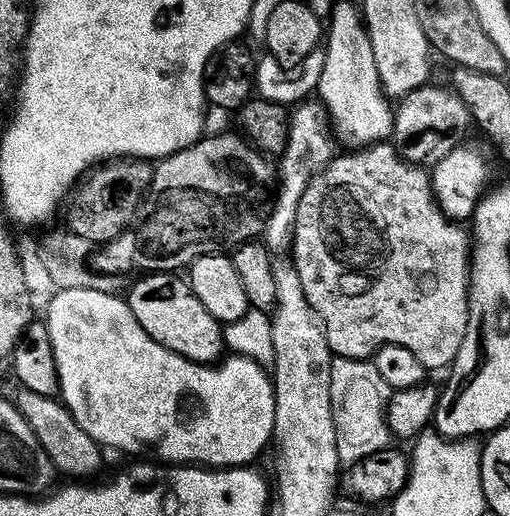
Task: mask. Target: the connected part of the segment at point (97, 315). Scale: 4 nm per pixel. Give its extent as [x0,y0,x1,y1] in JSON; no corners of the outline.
[44,289,275,467]

